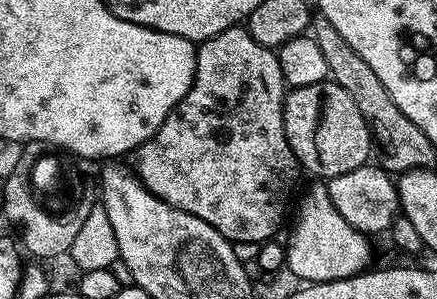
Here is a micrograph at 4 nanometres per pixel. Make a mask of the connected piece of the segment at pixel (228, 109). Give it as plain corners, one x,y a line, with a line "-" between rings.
244,26
229,27
223,33
205,40
197,47
197,68
191,89
185,94
183,101
179,101
177,108
169,114
167,121
163,121
163,125
159,125
159,129
153,134
153,138
146,141
142,147
137,148
135,152
135,158
137,158
135,169
141,181
153,194
160,196
172,207
177,207
181,211
186,211
203,221
207,221
207,225
211,225
230,243
255,241
262,244
272,240
276,236
273,234
280,229
281,222
285,219
285,210
288,209
289,198
292,197
293,190
297,187
297,178
303,175
302,168
287,141
287,133
285,132
286,94
287,84
279,69
276,50
272,47
265,47

